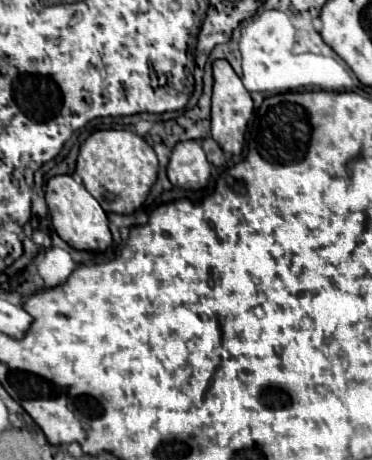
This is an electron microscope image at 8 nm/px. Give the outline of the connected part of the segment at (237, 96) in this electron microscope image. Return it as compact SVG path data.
M227 60L213 62L213 78L215 78L215 86L213 86L213 106L211 106L211 136L225 152L239 154L245 144L243 136L247 130L247 122L253 116L251 94L247 92L241 78L235 74L235 70Z

